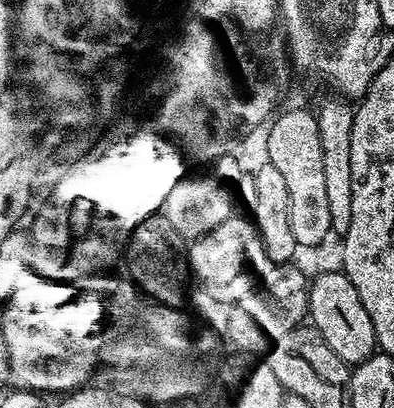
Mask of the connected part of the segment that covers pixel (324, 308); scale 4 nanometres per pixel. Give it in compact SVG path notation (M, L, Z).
M341 271L323 273L319 278L310 282L311 294L309 295L310 324L333 347L333 352L345 362L348 367L360 365L376 352L375 332L373 319L369 319L369 311L365 311L361 303L361 295L357 295L357 287L349 283L349 279Z

